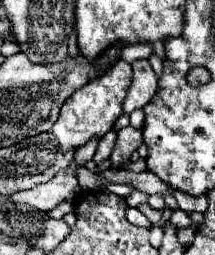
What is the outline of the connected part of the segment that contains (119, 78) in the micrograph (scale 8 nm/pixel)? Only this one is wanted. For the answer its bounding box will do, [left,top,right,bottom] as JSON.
[52,60,132,150]

